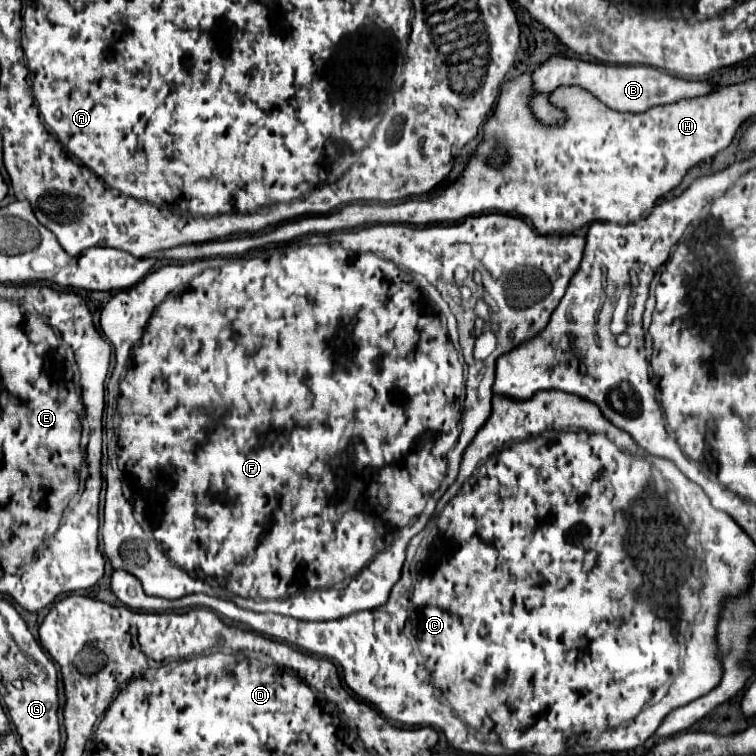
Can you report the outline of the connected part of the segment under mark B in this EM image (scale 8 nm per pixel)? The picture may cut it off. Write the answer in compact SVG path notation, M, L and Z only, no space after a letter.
M552 57L534 71L532 91L530 91L530 101L528 101L532 115L542 125L560 127L566 123L566 113L550 101L550 95L560 85L578 85L578 87L590 91L596 99L604 101L606 107L610 107L614 111L628 111L628 113L644 113L656 105L676 103L682 99L694 99L694 97L706 95L712 89L712 85L708 85L708 83L678 79L678 77L672 77L672 75L668 75L660 69L652 69L652 67L610 67L610 65L596 65L596 63L578 61L578 59Z

